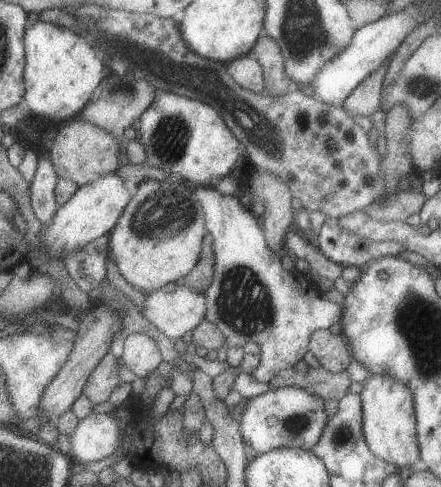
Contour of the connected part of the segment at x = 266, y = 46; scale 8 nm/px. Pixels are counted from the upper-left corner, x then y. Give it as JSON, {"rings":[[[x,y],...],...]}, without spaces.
{"rings":[[[268,35],[261,36],[252,54],[257,56],[262,63],[263,80],[265,81],[264,94],[275,97],[298,90],[298,86],[284,72],[283,58],[273,38]]]}

